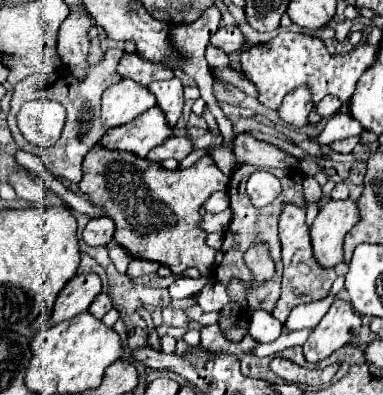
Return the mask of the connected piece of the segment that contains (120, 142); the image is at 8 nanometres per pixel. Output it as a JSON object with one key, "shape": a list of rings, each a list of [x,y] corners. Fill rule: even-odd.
{"shape":[[[152,106],[136,120],[108,130],[104,138],[100,138],[100,144],[114,150],[126,150],[136,156],[146,156],[154,146],[166,142],[172,132],[174,128],[168,126],[168,120],[164,118],[160,106]]]}

